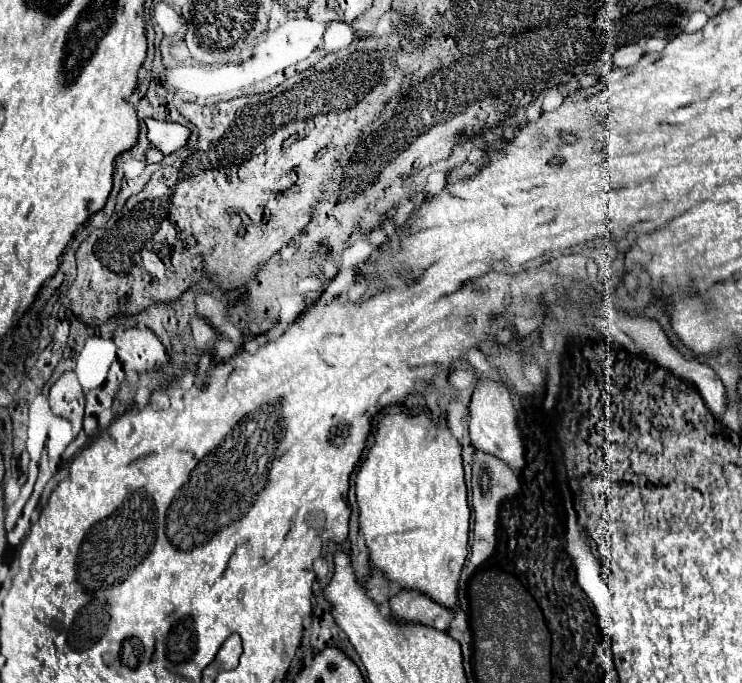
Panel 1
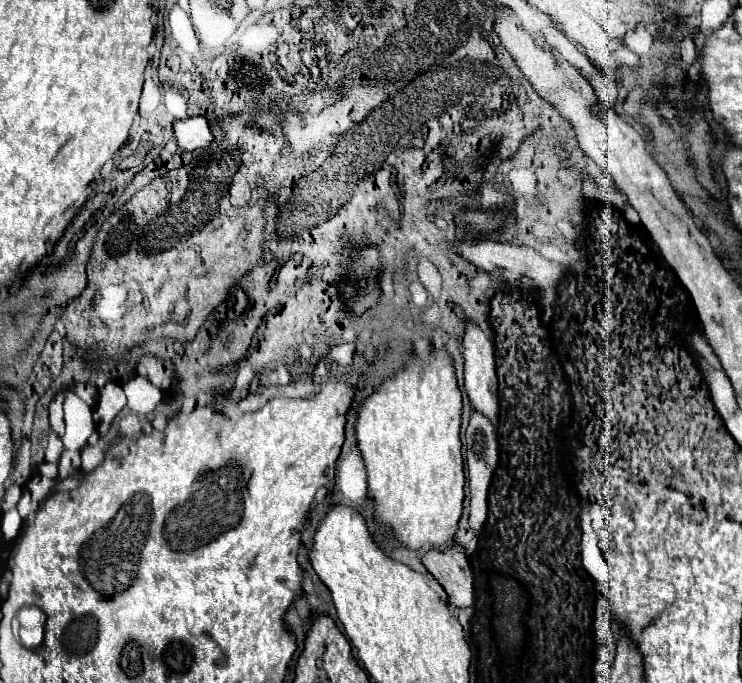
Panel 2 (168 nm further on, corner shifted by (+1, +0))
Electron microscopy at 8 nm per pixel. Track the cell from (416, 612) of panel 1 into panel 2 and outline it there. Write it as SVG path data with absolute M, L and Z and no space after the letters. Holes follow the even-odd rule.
M453 543L451 549L429 551L421 557L421 563L431 577L443 585L447 603L453 609L467 609L473 605L473 577L463 547Z

